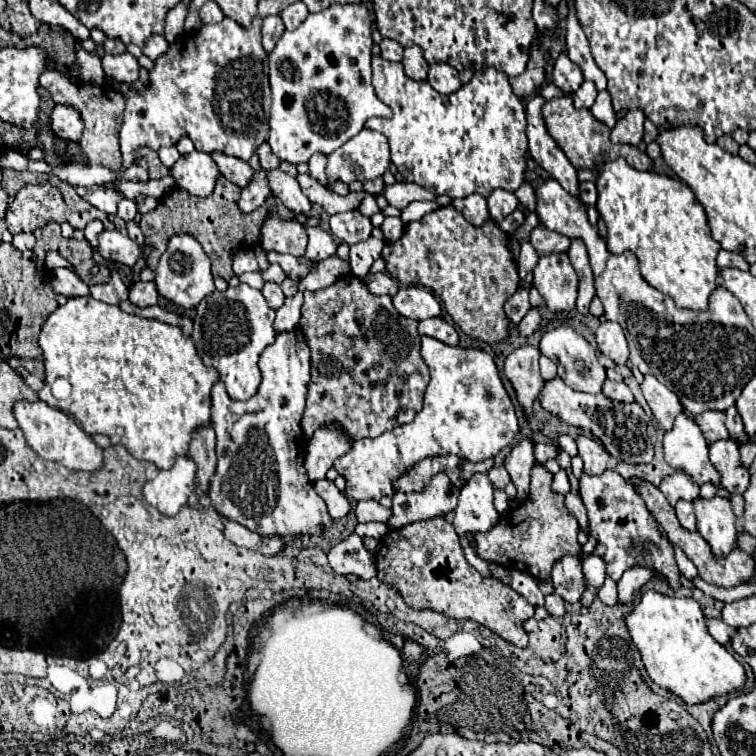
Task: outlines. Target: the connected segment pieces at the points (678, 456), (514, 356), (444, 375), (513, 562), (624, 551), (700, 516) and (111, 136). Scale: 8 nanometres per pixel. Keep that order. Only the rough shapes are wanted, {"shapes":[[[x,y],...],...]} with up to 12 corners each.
{"shapes":[[[687,413],[665,433],[665,461],[697,485],[719,485],[705,437]],[[527,345],[505,361],[527,421],[545,385],[539,375],[539,349]],[[421,339],[407,425],[335,461],[349,499],[391,497],[425,457],[485,461],[519,423],[493,357]],[[543,463],[529,497],[475,535],[477,557],[547,581],[585,555]],[[611,469],[579,485],[607,575],[681,573],[635,489]],[[697,499],[697,533],[713,555],[737,543],[729,499]],[[45,71],[39,85],[83,119],[85,165],[121,169],[123,95]]]}

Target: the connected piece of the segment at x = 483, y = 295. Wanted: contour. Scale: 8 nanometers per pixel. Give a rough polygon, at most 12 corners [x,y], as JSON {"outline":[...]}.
{"outline":[[453,207],[385,243],[387,273],[423,285],[483,343],[509,337],[509,235]]}

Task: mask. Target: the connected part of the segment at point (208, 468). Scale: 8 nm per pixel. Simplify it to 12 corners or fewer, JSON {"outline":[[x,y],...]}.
{"outline":[[215,431],[193,433],[189,457],[197,463],[197,487],[207,495],[215,473]]}

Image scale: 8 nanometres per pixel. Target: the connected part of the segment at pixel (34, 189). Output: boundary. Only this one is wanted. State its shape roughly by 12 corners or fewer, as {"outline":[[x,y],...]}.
{"outline":[[27,185],[15,195],[5,217],[11,235],[33,233],[49,221],[85,229],[101,219],[69,211],[53,185]]}

